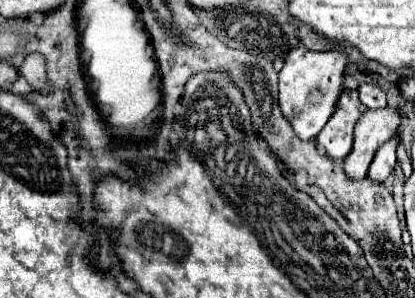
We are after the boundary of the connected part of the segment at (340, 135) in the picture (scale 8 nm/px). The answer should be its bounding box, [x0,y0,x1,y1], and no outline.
[315,89,367,161]

